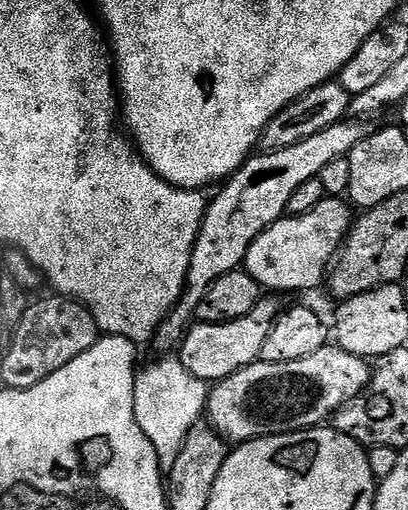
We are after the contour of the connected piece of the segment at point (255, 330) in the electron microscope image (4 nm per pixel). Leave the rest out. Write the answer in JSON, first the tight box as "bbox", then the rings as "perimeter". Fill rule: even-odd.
{"bbox":[180,297,280,384],"perimeter":[[[277,297],[259,298],[256,308],[252,308],[248,316],[240,316],[240,320],[198,322],[191,325],[186,331],[186,337],[180,343],[180,357],[184,366],[188,368],[188,372],[192,372],[192,376],[196,376],[201,382],[213,384],[223,382],[228,376],[259,361],[264,340],[268,340],[268,332],[272,332],[274,322],[280,313],[280,307],[274,298]]]}

